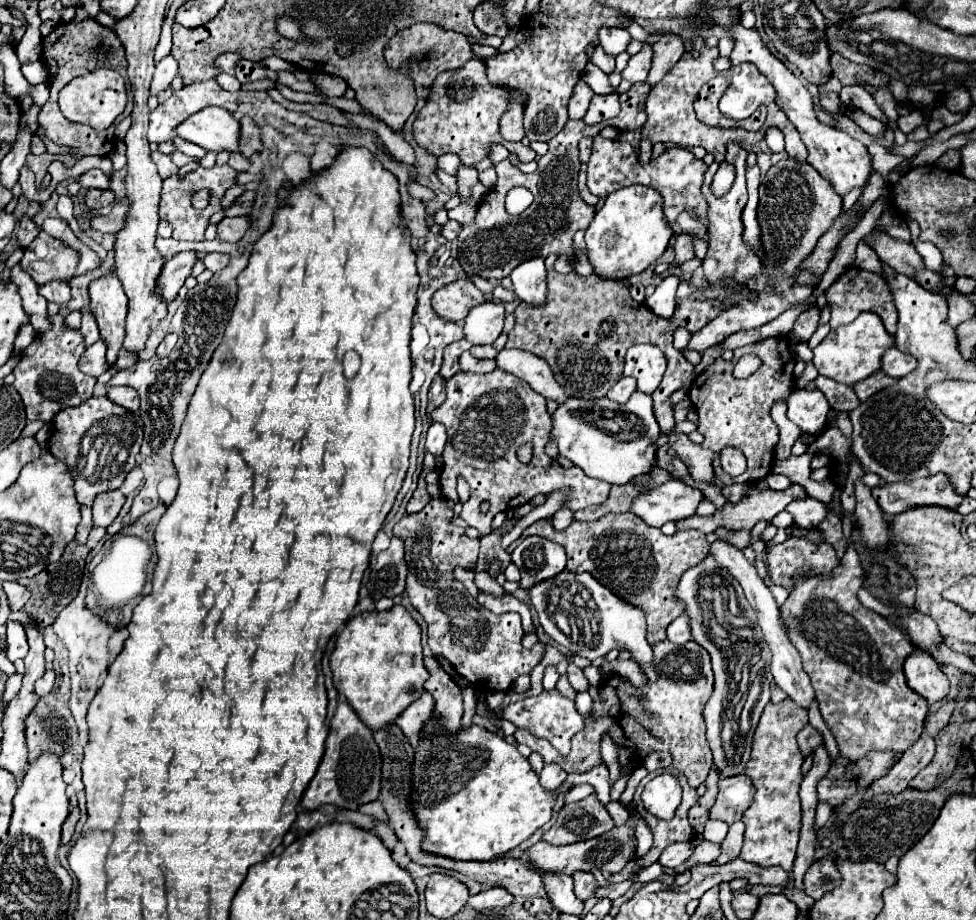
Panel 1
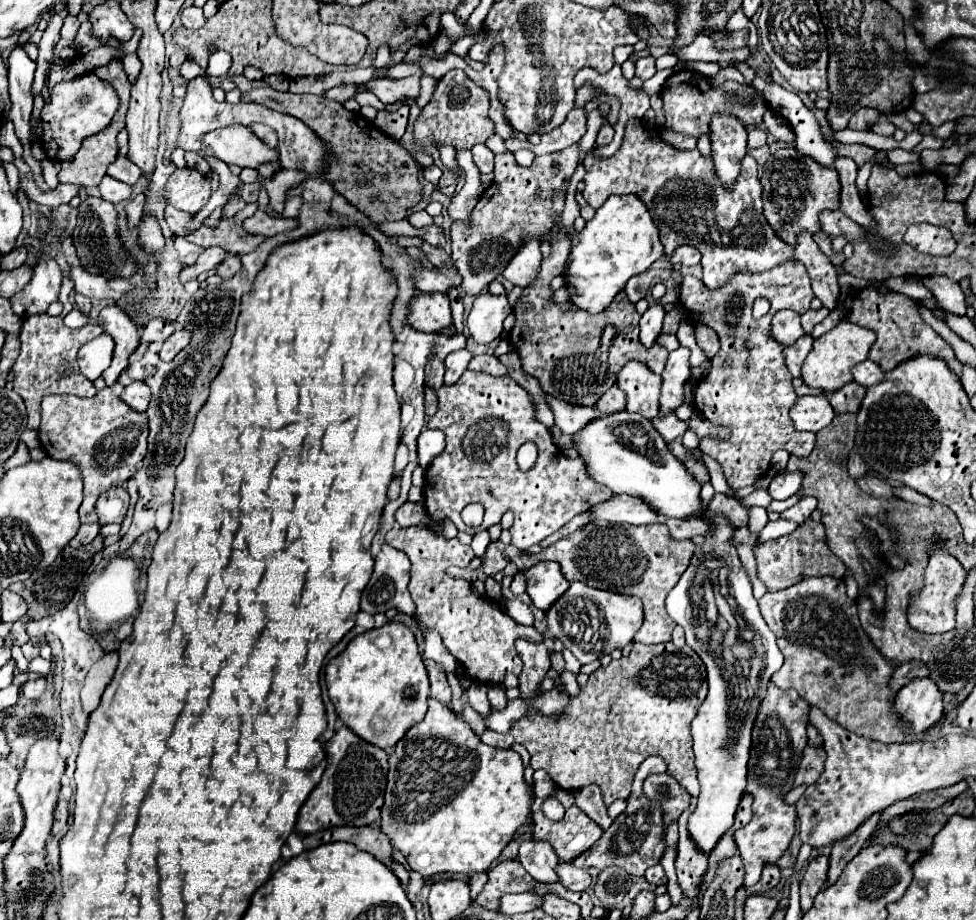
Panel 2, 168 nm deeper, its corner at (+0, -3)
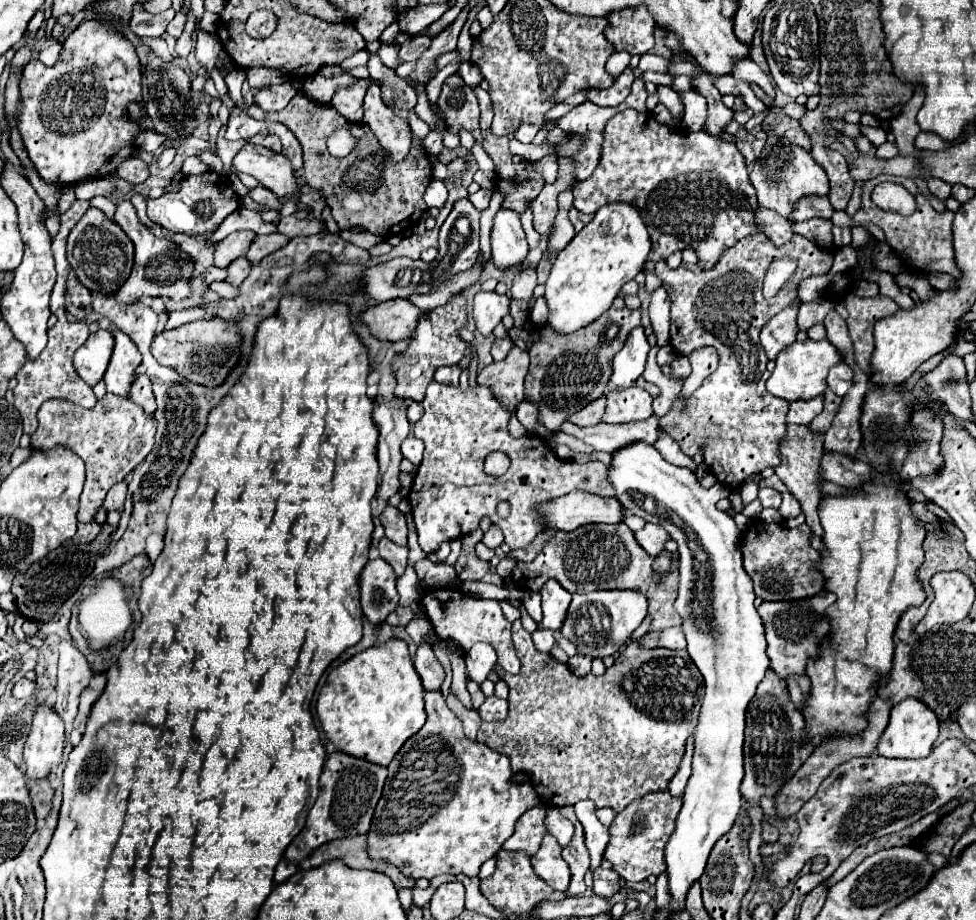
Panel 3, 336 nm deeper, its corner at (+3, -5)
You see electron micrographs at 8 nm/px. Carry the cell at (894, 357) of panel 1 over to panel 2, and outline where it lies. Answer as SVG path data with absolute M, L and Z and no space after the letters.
M871 359L853 367L853 379L865 387L871 387L873 383L881 383L883 377L885 377L885 371L881 369L879 363L873 363Z

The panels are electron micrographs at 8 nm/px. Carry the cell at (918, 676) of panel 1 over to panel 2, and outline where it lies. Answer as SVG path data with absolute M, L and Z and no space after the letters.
M929 677L913 679L897 693L897 713L907 719L915 735L925 733L943 715L943 695Z

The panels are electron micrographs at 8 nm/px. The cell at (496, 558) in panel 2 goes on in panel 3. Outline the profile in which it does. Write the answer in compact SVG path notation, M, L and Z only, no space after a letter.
M490 525L490 529L488 529L488 531L484 533L484 537L482 537L482 543L484 543L486 547L490 547L490 549L500 547L502 541L504 541L504 535L502 535L502 531L500 531L498 525Z

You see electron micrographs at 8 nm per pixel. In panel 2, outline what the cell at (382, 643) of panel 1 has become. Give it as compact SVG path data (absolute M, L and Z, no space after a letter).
M387 621L379 629L353 637L345 651L329 661L325 681L341 721L381 749L391 749L427 711L429 677L415 635L399 621Z

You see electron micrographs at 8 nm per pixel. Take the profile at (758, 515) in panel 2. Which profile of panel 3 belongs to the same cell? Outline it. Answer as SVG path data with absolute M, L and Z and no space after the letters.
M752 474L748 476L744 482L742 483L740 489L740 495L742 499L742 503L745 505L751 503L758 497L758 490L759 490L759 481L760 477L758 474Z

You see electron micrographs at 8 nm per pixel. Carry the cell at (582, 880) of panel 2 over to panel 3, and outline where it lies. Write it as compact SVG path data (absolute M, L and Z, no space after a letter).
M546 831L538 853L532 857L532 865L534 873L538 873L538 877L542 877L548 885L552 885L556 891L566 891L570 883L570 869L560 853L562 851L556 837Z

